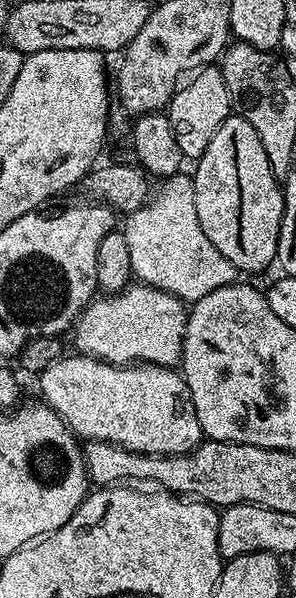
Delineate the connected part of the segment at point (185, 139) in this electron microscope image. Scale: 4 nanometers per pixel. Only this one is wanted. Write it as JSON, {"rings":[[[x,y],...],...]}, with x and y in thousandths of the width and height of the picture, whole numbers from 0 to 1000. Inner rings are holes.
{"rings":[[[736,112],[679,114],[659,127],[625,134],[571,166],[561,187],[574,199],[574,212],[588,212],[588,232],[601,237],[615,259],[625,266],[672,266],[696,253],[696,246],[709,246],[709,232],[723,232],[723,219],[736,219],[736,212],[750,212],[750,206],[764,206],[764,199],[791,189],[777,152],[764,152],[764,132],[750,119]]]}

